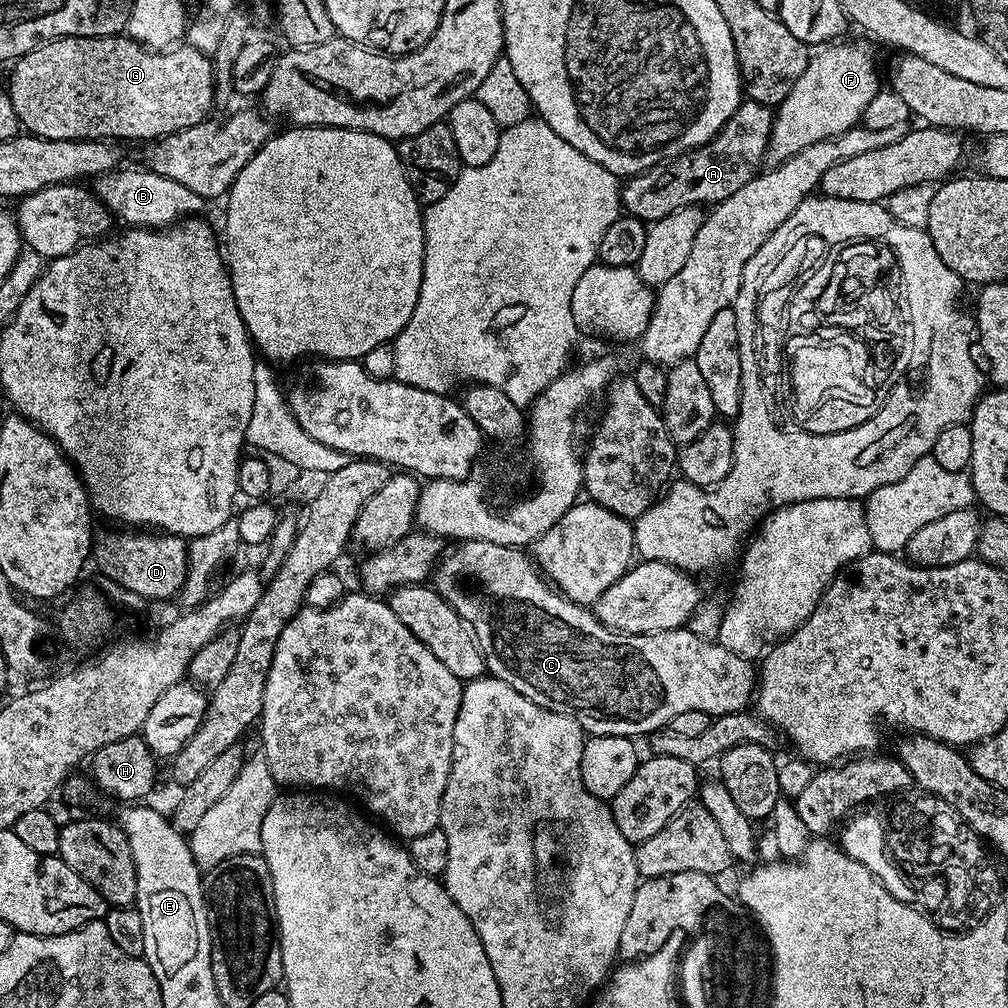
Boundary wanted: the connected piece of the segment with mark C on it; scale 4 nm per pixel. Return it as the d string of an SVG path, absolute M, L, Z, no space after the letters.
M466 540L455 545L456 549L445 555L434 569L434 587L438 595L468 623L469 629L484 655L484 667L487 675L506 682L506 686L514 686L518 694L530 698L538 706L546 710L554 710L558 714L566 714L574 718L584 728L585 733L594 736L626 736L629 738L647 737L649 734L667 729L671 725L674 714L682 714L685 710L702 710L713 718L728 715L731 712L743 712L753 703L754 693L758 687L758 672L753 661L746 656L739 656L726 650L721 644L698 638L698 634L688 631L687 627L651 632L645 636L631 636L625 632L613 632L596 617L591 607L575 604L567 596L561 594L541 573L531 559L512 560L509 564L500 564L493 572L488 572L488 552L493 551L493 544L481 540Z

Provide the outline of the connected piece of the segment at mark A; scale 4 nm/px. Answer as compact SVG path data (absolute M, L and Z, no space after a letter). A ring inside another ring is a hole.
M741 99L738 110L734 110L732 117L710 143L693 148L683 156L674 156L665 163L655 164L636 176L627 177L618 195L619 202L624 203L623 211L637 216L639 220L651 222L666 218L666 214L674 214L674 210L704 204L715 206L730 198L730 194L742 190L742 186L761 171L772 133L773 115L769 105Z

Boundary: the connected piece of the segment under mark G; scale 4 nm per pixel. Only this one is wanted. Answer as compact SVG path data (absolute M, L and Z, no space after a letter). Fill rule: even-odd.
M127 34L118 36L60 36L56 40L47 40L30 50L11 65L12 77L8 80L6 91L10 102L14 106L14 114L20 119L21 125L31 135L41 136L44 140L144 140L151 142L161 136L169 136L178 130L186 130L195 124L201 124L209 119L216 99L216 74L211 55L192 48L187 42L173 46L167 50L153 50L146 48Z

